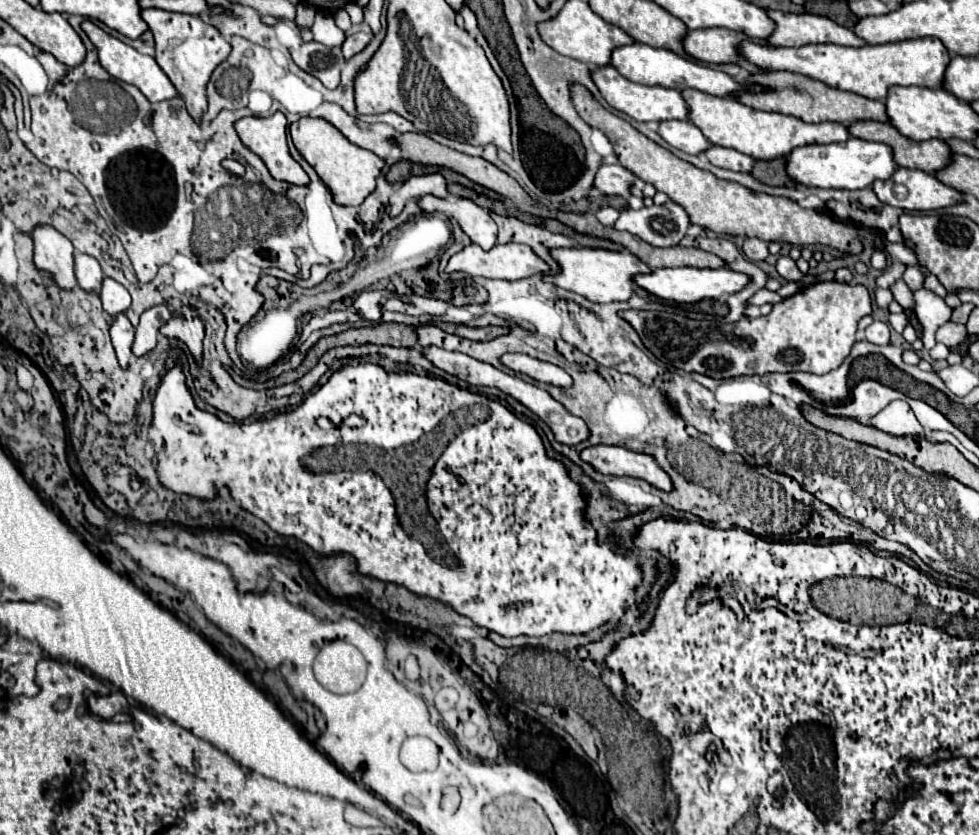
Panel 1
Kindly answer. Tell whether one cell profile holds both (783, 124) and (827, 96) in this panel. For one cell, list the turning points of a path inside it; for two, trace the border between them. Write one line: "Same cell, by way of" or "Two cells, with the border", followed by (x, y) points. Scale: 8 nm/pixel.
Two cells, with the border (748, 107), (753, 107), (760, 111), (791, 115), (792, 117), (802, 119), (806, 123), (838, 122), (845, 123), (848, 126)

